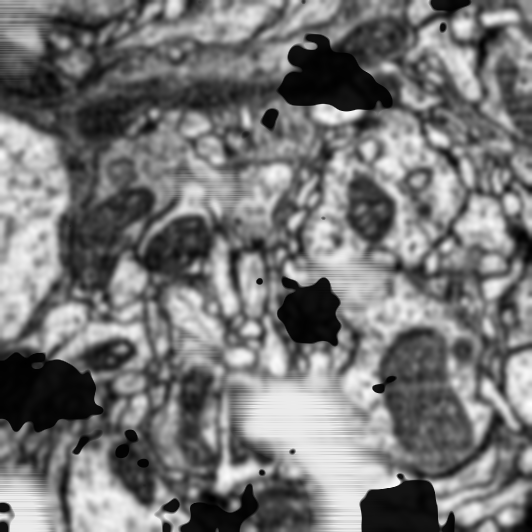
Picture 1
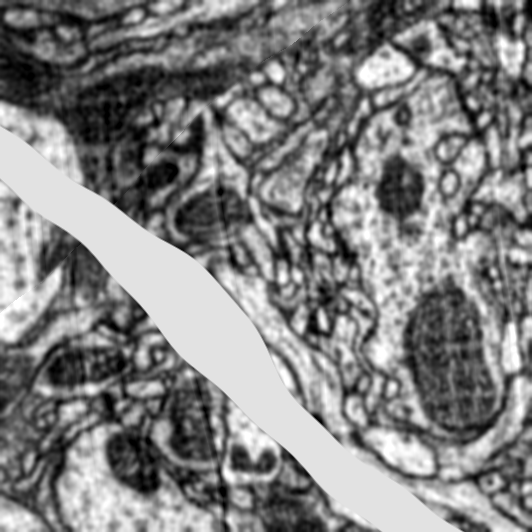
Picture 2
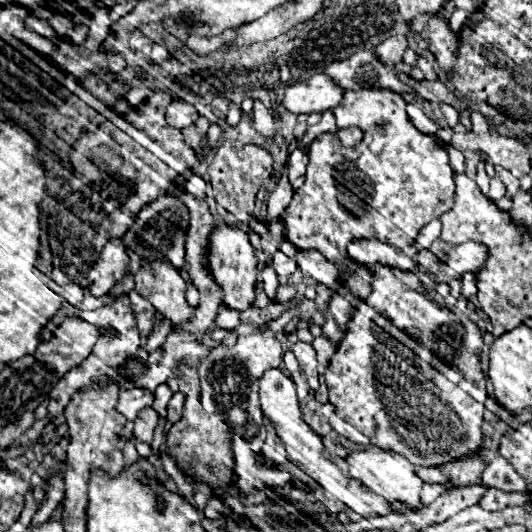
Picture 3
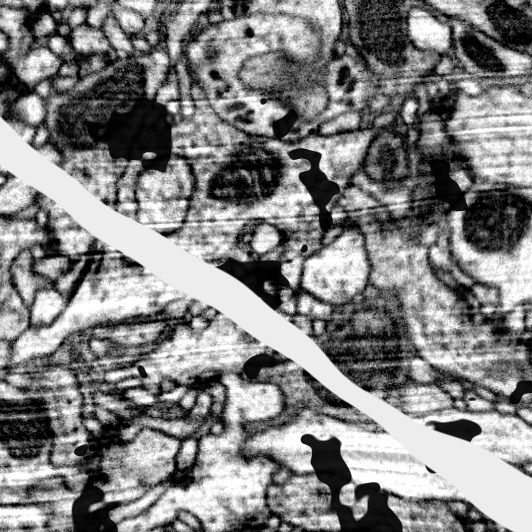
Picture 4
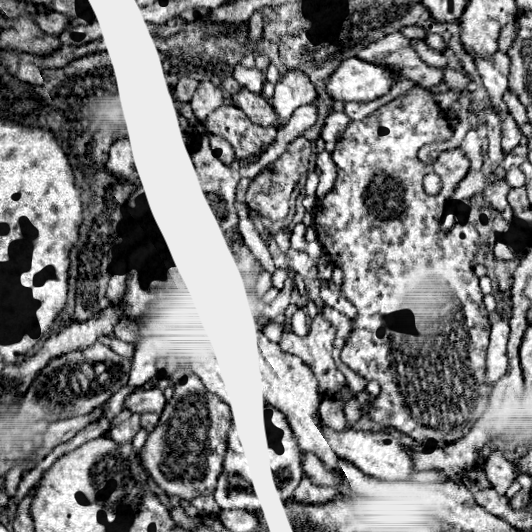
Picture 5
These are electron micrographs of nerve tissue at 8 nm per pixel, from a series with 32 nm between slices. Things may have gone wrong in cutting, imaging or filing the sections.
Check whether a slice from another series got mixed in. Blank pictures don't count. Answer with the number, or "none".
4

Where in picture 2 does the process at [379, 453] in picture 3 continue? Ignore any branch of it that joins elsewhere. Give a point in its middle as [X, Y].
[399, 449]

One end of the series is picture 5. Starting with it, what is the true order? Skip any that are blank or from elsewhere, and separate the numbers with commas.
5, 2, 1, 3

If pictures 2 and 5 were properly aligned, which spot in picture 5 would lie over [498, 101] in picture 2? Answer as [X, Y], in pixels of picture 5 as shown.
[480, 111]

